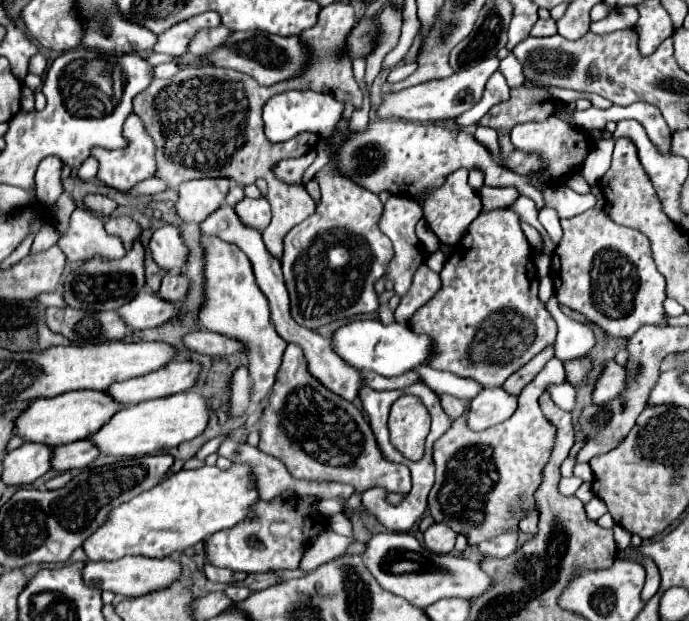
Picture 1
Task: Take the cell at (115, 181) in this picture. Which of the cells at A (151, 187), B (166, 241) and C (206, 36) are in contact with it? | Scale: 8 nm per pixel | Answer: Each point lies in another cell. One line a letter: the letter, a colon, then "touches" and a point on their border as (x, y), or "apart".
A: touches (139, 181)
B: apart
C: apart

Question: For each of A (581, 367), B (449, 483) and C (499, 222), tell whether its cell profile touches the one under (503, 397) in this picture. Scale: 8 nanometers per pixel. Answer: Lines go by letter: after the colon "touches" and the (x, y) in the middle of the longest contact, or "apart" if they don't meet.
A: apart
B: touches (490, 425)
C: touches (492, 387)

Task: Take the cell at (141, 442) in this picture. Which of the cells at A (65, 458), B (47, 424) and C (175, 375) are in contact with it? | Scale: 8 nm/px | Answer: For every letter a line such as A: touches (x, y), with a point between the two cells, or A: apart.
A: touches (94, 446)
B: touches (104, 422)
C: touches (156, 397)

